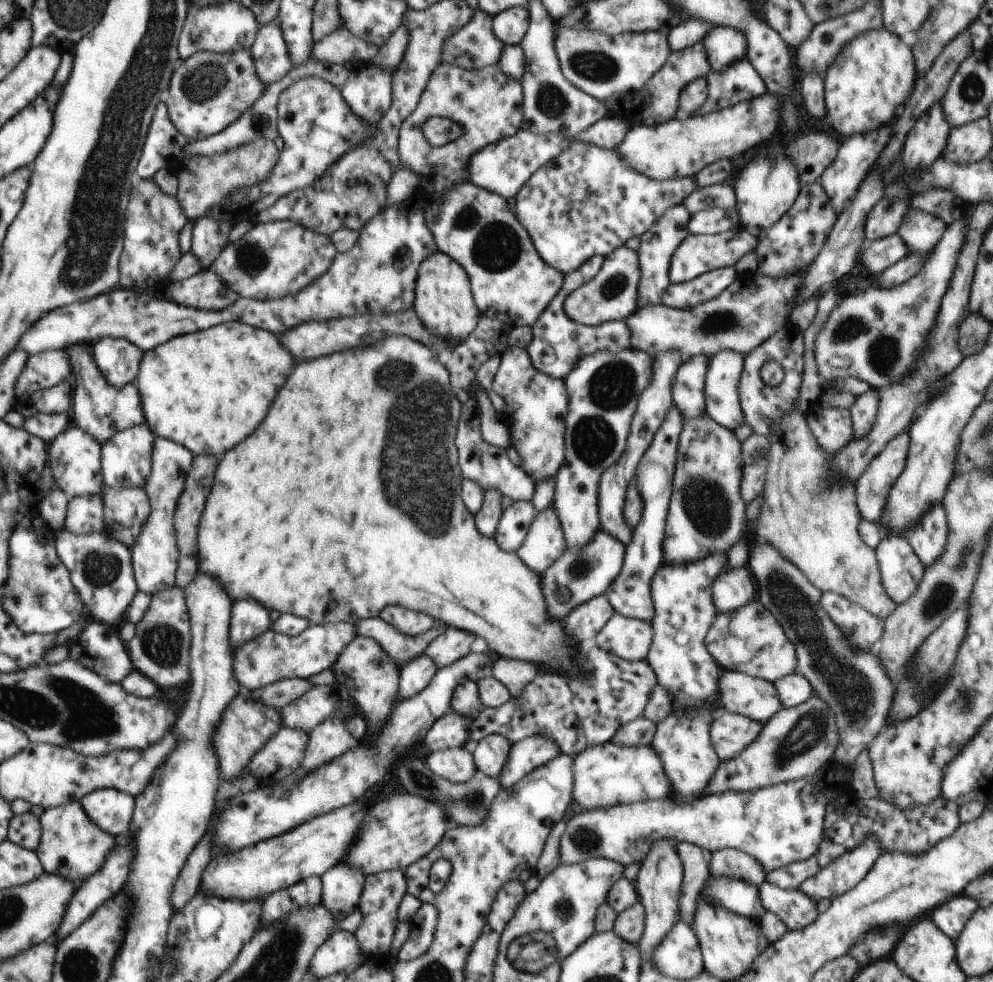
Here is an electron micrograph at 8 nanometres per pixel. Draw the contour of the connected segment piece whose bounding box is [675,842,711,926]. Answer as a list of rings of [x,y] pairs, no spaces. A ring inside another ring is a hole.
[[[677,842],[675,847],[683,862],[683,883],[678,903],[680,920],[692,926],[701,890],[711,876],[710,857],[698,845],[688,842]]]

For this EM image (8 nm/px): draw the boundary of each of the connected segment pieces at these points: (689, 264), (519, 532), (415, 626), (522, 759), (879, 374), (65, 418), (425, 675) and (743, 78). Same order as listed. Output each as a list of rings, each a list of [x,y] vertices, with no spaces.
[[[740,226],[732,227],[726,232],[715,235],[688,234],[671,256],[669,264],[670,282],[683,283],[714,269],[733,267],[746,253],[753,252],[756,245],[757,238]]]
[[[514,501],[503,511],[493,536],[503,551],[517,552],[538,512],[530,501]]]
[[[392,605],[384,608],[379,614],[382,620],[392,627],[399,628],[403,634],[418,636],[434,626],[435,619],[423,612],[416,612],[403,606]]]
[[[534,735],[511,743],[511,749],[499,776],[502,789],[511,789],[534,768],[543,767],[562,754],[559,746],[547,736]]]
[[[958,220],[946,228],[946,232],[928,255],[928,262],[925,262],[922,270],[906,284],[894,285],[890,289],[872,286],[866,292],[854,296],[844,296],[844,298],[840,296],[821,331],[818,332],[817,340],[814,340],[816,366],[821,381],[829,382],[856,377],[867,382],[872,389],[881,389],[904,378],[910,366],[914,364],[914,360],[918,360],[922,348],[926,346],[926,334],[930,332],[938,316],[940,300],[946,294],[948,282],[956,268],[956,258],[962,248],[962,242],[964,242],[964,222]]]
[[[40,413],[37,416],[26,418],[23,422],[23,429],[38,438],[41,438],[44,443],[51,443],[61,432],[68,430],[72,426],[72,417],[69,413]]]
[[[422,654],[400,668],[398,699],[409,699],[424,690],[434,678],[437,666]]]
[[[740,60],[721,73],[711,72],[706,76],[709,95],[706,102],[697,108],[696,115],[713,113],[738,102],[748,102],[766,92],[765,82],[756,74],[748,60]]]

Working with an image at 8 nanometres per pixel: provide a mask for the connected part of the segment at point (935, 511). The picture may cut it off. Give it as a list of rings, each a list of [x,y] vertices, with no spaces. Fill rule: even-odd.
[[[931,505],[931,509],[905,533],[904,538],[912,545],[925,567],[934,564],[946,548],[947,516],[942,505]]]

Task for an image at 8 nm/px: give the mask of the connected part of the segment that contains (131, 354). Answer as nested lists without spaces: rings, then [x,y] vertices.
[[[104,337],[93,344],[93,357],[107,383],[124,387],[137,378],[145,350],[129,340]]]

